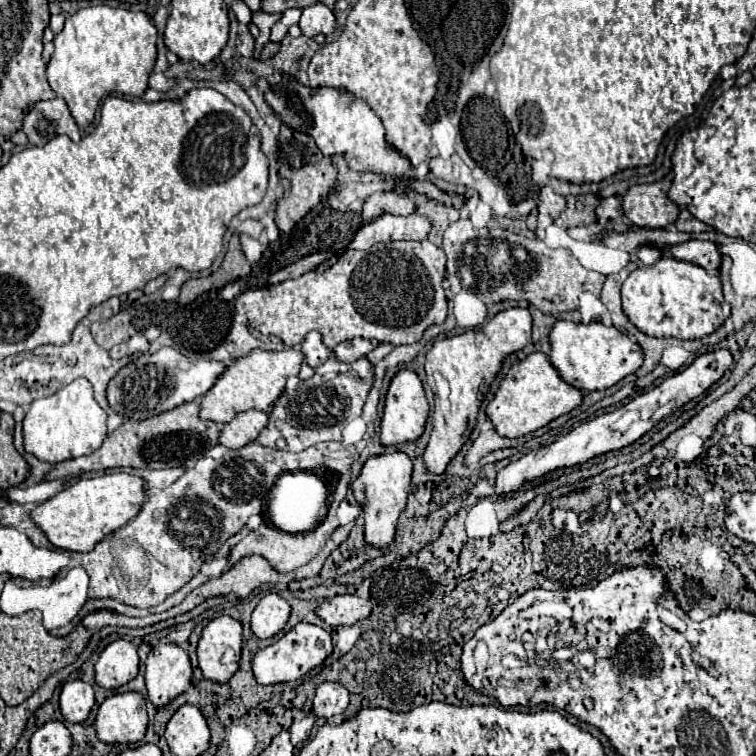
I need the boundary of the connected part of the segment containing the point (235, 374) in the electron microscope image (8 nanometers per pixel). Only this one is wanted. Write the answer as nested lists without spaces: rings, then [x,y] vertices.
[[[297,347],[283,349],[283,351],[261,351],[255,349],[249,355],[233,361],[227,371],[217,379],[217,383],[201,397],[201,417],[205,421],[215,423],[229,423],[237,413],[259,409],[265,411],[277,403],[281,397],[285,383],[289,377],[299,375],[303,365],[303,353]]]

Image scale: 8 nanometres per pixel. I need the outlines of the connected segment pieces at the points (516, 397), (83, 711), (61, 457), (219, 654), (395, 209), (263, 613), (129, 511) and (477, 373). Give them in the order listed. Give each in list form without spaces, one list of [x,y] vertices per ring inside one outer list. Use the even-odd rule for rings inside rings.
[[[537,351],[527,355],[523,361],[519,361],[509,369],[493,401],[487,405],[487,417],[491,419],[491,423],[495,425],[501,437],[513,439],[545,427],[549,421],[579,407],[581,401],[583,401],[583,393],[573,385],[567,385],[559,377],[559,371],[551,365],[549,357]]]
[[[85,681],[65,683],[61,689],[59,705],[61,705],[61,713],[63,713],[65,721],[69,721],[69,723],[85,721],[95,705],[93,687]]]
[[[75,379],[55,395],[45,399],[35,399],[31,403],[23,421],[25,451],[35,455],[39,461],[47,461],[51,465],[81,455],[89,455],[101,447],[107,435],[105,421],[107,413],[95,401],[93,385],[87,379]]]
[[[233,617],[213,619],[201,635],[197,657],[203,677],[213,683],[227,683],[239,669],[241,659],[241,639],[243,627]],[[229,649],[229,661],[225,661],[225,651]]]
[[[379,191],[373,193],[361,213],[361,223],[365,225],[367,221],[373,221],[375,217],[381,217],[383,213],[393,213],[393,215],[411,215],[415,211],[415,205],[409,197],[401,197],[395,191]]]
[[[269,593],[255,607],[251,617],[251,629],[259,639],[269,639],[287,625],[289,613],[291,613],[289,603],[281,595]]]
[[[107,473],[71,483],[55,497],[37,505],[31,517],[55,547],[65,551],[91,551],[105,535],[137,517],[145,499],[145,479],[129,473]]]
[[[511,307],[499,311],[483,329],[473,329],[457,337],[437,339],[427,351],[427,382],[432,387],[440,409],[447,421],[433,421],[433,431],[423,453],[423,463],[427,473],[441,475],[453,457],[465,445],[469,433],[475,427],[479,407],[495,381],[503,359],[515,351],[521,351],[531,341],[531,315],[527,309]]]

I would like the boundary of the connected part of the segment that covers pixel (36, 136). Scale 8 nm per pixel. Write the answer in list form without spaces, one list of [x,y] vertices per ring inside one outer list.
[[[63,99],[39,101],[23,119],[23,131],[29,137],[31,145],[43,147],[55,135],[69,135],[75,143],[81,139],[81,129],[71,117],[71,111]]]

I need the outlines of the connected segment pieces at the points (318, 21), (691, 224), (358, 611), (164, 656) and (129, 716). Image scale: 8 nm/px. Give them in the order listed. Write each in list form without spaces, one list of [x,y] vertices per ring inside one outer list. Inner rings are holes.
[[[315,3],[315,5],[303,9],[299,27],[301,27],[303,35],[307,35],[307,37],[315,37],[319,33],[331,35],[335,31],[335,27],[337,27],[337,21],[335,21],[333,11],[327,5]]]
[[[681,211],[679,213],[679,219],[677,219],[677,223],[675,223],[675,227],[679,229],[679,231],[685,231],[685,233],[701,233],[701,231],[715,231],[715,229],[711,229],[707,223],[703,223],[703,221],[699,221],[699,219],[695,219],[689,211]]]
[[[335,595],[333,599],[321,601],[317,615],[327,625],[355,625],[371,615],[373,605],[367,599],[355,595]]]
[[[157,645],[147,657],[147,691],[153,705],[163,707],[191,687],[191,663],[179,645]]]
[[[117,693],[107,697],[97,711],[95,729],[103,743],[139,743],[147,731],[145,699],[139,693]]]

